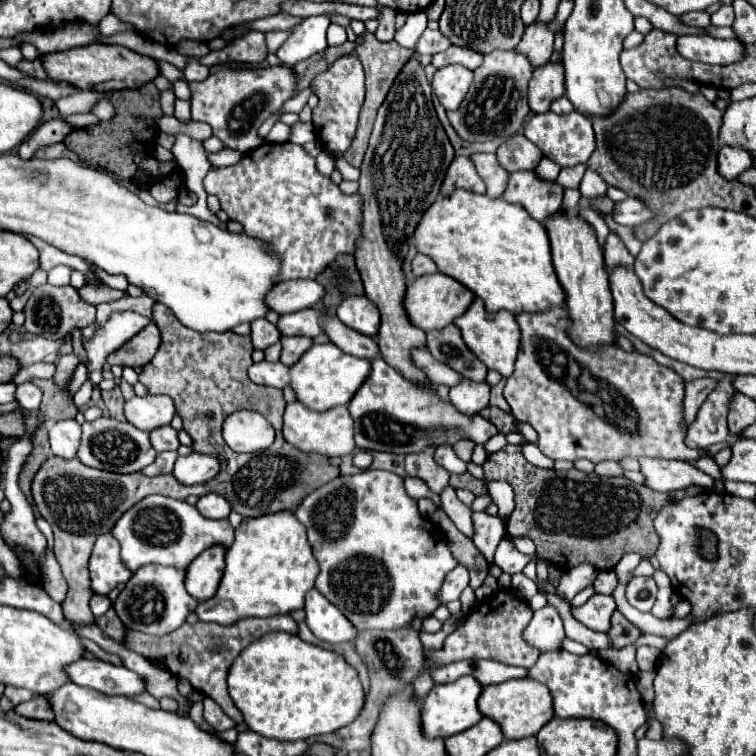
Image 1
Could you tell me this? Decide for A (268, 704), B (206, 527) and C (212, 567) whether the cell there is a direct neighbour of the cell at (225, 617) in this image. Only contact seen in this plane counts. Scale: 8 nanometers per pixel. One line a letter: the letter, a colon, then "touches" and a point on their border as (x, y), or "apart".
A: apart
B: touches (233, 539)
C: touches (220, 580)

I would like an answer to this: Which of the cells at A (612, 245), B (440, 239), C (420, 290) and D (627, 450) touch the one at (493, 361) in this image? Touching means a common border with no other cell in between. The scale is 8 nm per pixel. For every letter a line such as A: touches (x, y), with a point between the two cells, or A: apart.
A: apart
B: touches (494, 312)
C: touches (463, 311)
D: touches (518, 346)

